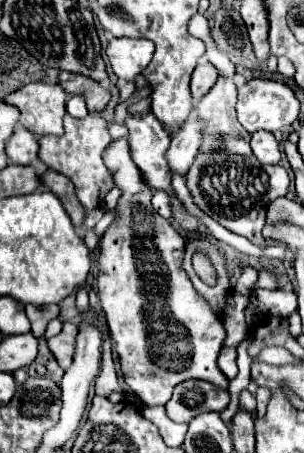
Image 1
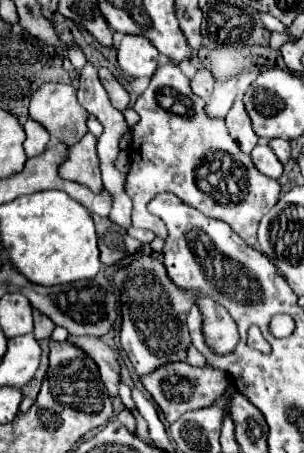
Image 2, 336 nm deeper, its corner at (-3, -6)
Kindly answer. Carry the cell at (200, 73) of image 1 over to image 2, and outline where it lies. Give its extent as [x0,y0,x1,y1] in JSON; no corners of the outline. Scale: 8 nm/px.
[191,70,213,98]

